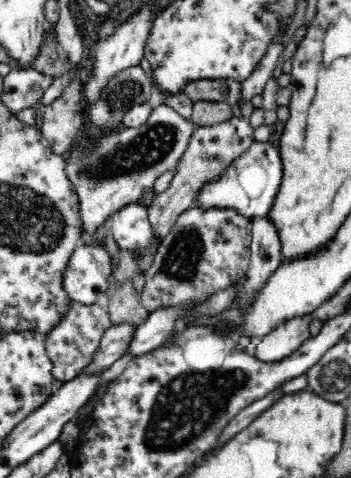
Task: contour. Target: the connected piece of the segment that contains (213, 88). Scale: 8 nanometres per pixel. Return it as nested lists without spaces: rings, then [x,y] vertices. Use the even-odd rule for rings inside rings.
[[[196,79],[183,84],[182,92],[188,95],[191,101],[222,101],[231,107],[236,105],[239,99],[240,82],[234,79]]]

